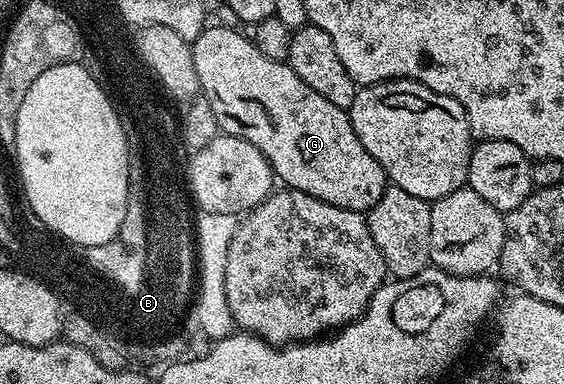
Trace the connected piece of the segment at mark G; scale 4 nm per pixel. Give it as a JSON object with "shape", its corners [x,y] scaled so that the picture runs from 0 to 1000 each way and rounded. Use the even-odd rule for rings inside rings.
{"shape":[[[367,68],[340,107],[337,128],[340,161],[348,161],[356,258],[365,258],[381,318],[394,331],[388,336],[402,354],[424,354],[447,370],[447,380],[475,411],[488,461],[498,477],[502,469],[509,492],[553,505],[553,516],[567,516],[589,536],[644,557],[667,536],[674,505],[681,505],[688,484],[684,445],[667,411],[660,411],[660,401],[652,401],[652,391],[645,391],[645,370],[638,370],[615,284],[594,276],[582,266],[582,255],[560,245],[560,234],[553,234],[553,224],[546,224],[546,214],[539,214],[539,203],[532,203],[509,159],[484,156],[461,141],[449,102],[415,73]]]}

